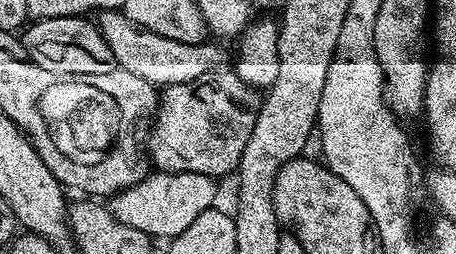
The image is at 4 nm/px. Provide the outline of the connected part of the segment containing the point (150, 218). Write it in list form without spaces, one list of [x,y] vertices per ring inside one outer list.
[[[155,171],[134,187],[118,193],[108,207],[117,220],[124,222],[124,226],[132,226],[132,230],[140,230],[151,238],[173,238],[188,230],[204,210],[215,207],[214,184],[215,177],[204,174]]]

